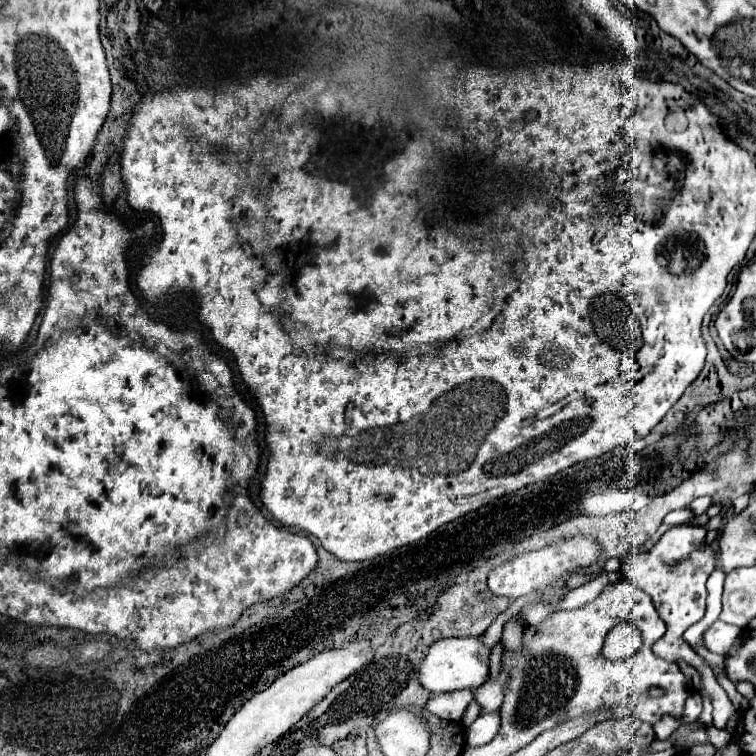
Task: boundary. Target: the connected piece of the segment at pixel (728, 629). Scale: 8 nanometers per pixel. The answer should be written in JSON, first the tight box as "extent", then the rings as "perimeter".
{"extent":[704,620,741,655],"perimeter":[[[715,620],[704,634],[704,643],[709,651],[725,655],[731,648],[731,644],[739,638],[739,634],[741,630],[737,626]]]}

